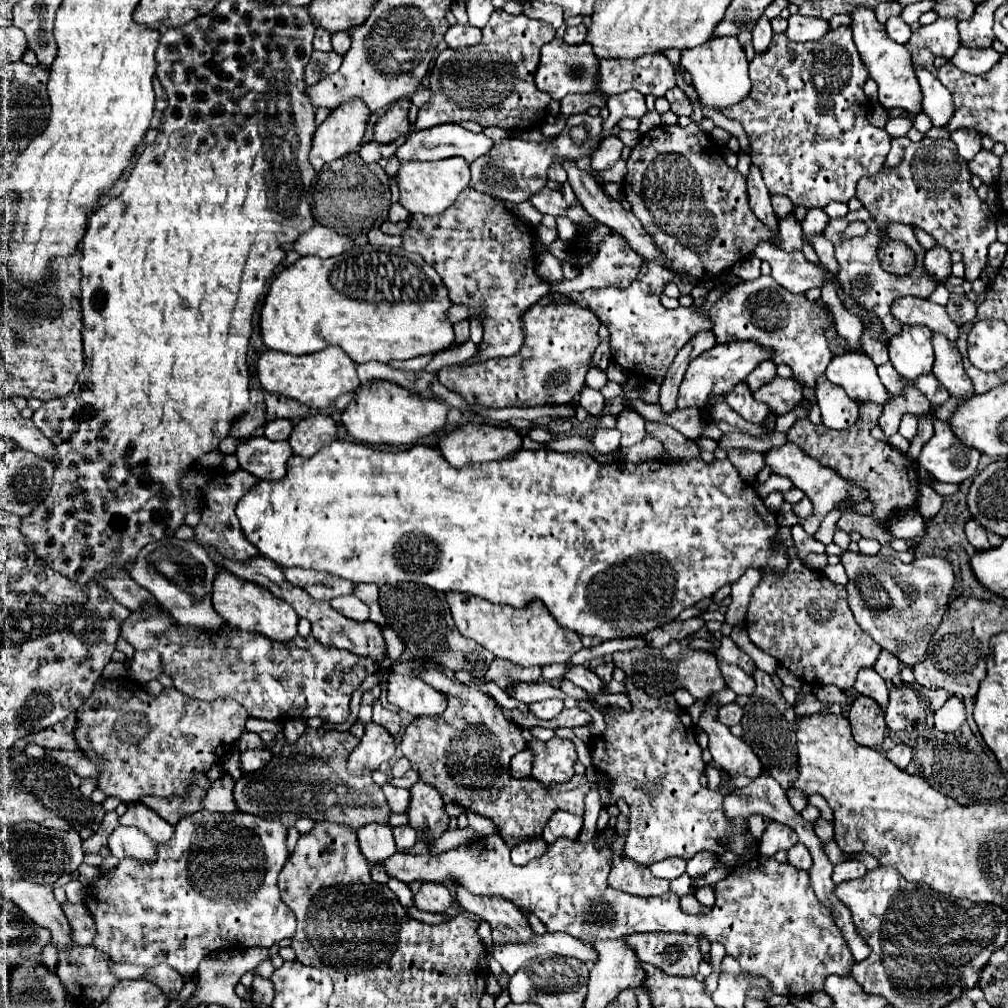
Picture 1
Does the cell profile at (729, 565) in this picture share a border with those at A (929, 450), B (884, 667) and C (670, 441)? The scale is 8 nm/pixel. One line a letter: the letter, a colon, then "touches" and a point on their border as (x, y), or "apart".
A: apart
B: apart
C: touches (691, 458)

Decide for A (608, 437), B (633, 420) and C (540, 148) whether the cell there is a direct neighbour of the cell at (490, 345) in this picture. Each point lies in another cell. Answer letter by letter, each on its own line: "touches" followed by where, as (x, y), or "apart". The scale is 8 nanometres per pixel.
A: apart
B: apart
C: touches (481, 193)

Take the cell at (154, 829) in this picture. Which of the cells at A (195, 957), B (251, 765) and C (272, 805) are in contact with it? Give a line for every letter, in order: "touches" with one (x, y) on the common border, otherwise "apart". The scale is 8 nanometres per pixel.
A: touches (168, 839)
B: apart
C: apart

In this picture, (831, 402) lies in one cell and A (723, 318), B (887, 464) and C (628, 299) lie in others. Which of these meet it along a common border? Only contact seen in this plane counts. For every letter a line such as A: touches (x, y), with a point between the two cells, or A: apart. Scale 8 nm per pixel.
A: touches (816, 381)
B: touches (848, 427)
C: apart

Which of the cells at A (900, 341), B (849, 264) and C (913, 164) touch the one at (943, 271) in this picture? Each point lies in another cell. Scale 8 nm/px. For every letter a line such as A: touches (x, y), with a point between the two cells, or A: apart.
A: apart
B: touches (927, 272)
C: touches (944, 246)

